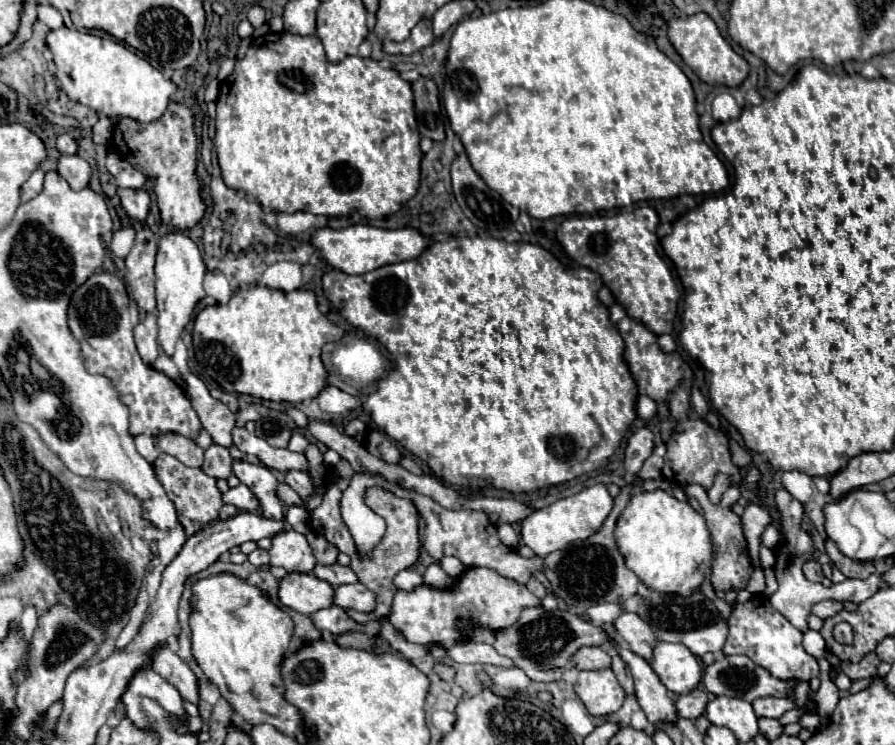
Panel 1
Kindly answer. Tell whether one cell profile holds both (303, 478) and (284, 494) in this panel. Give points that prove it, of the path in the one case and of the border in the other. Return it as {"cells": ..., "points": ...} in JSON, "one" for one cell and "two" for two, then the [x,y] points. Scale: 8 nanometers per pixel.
{"cells":"two","points":[[282,480],[285,483],[287,483],[289,487],[292,487],[301,496],[301,499],[304,500]]}

